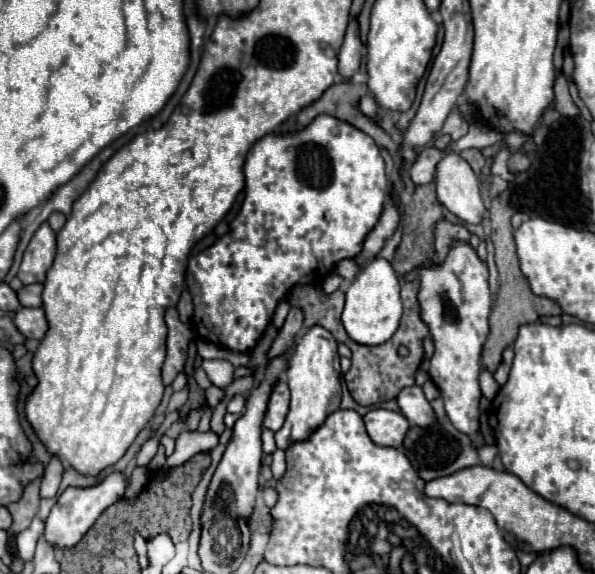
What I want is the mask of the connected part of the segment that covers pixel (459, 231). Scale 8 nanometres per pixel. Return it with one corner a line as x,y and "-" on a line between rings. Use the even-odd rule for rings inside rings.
441,219
437,225
435,225
435,251
437,251
437,263
441,263
449,251
449,243
453,239
461,239
461,241
469,241
469,231
467,227
463,225
457,225
457,223
451,223
447,219

